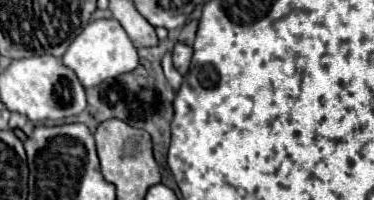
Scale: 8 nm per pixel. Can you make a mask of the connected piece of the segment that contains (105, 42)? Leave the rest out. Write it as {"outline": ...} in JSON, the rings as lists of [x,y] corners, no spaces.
{"outline":[[[98,19],[88,23],[82,33],[70,43],[68,51],[62,57],[62,63],[70,67],[84,87],[96,87],[100,81],[116,79],[124,73],[130,73],[138,67],[138,51],[124,27],[116,19]]]}

